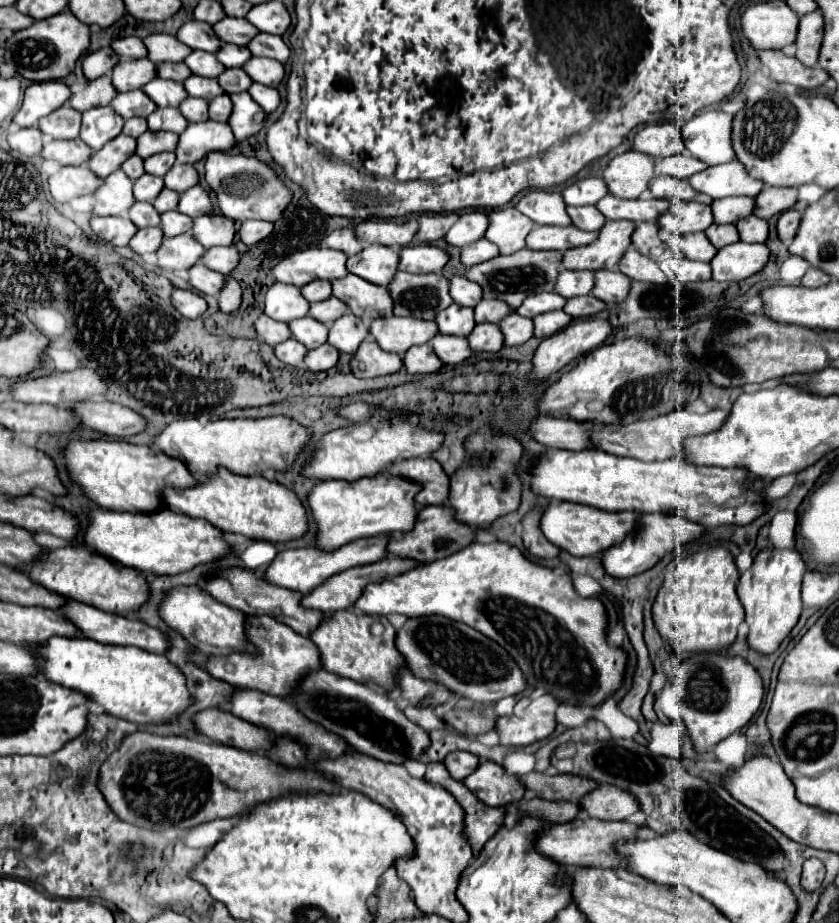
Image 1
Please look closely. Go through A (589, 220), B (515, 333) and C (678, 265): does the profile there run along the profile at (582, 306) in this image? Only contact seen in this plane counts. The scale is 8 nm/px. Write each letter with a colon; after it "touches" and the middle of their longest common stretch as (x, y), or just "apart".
A: apart
B: apart
C: apart

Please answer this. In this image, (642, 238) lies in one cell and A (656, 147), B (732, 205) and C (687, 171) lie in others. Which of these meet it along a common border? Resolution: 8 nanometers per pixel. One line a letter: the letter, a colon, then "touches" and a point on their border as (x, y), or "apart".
A: apart
B: apart
C: apart

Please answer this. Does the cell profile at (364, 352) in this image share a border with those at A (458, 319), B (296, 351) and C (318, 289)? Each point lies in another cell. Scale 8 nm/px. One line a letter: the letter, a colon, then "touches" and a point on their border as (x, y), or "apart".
A: apart
B: apart
C: apart

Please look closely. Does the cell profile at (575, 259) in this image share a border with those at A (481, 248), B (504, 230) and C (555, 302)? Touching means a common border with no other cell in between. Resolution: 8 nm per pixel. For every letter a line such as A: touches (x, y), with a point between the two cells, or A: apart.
A: apart
B: apart
C: apart

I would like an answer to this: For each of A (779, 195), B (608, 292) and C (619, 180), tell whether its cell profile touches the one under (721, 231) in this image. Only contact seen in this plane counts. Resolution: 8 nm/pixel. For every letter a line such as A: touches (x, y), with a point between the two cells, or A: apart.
A: apart
B: apart
C: apart

